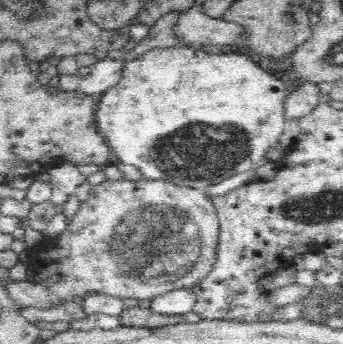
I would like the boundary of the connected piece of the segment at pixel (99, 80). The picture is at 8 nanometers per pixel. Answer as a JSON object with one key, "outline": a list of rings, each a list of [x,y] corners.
{"outline":[[[116,57],[99,60],[91,67],[91,73],[84,77],[77,91],[97,98],[120,81],[126,63],[125,59]]]}

